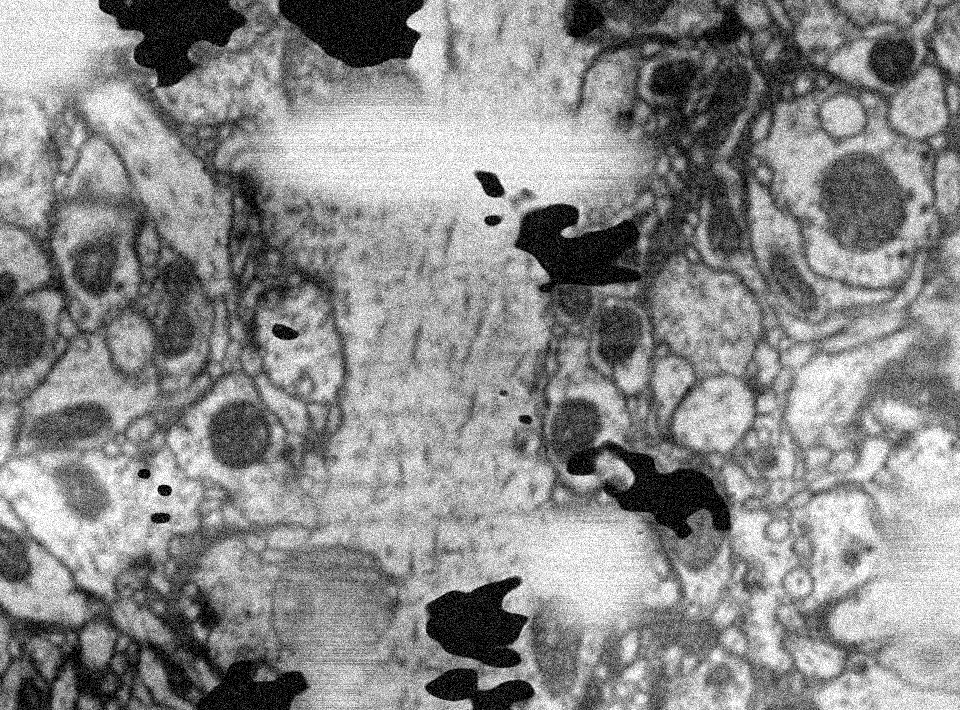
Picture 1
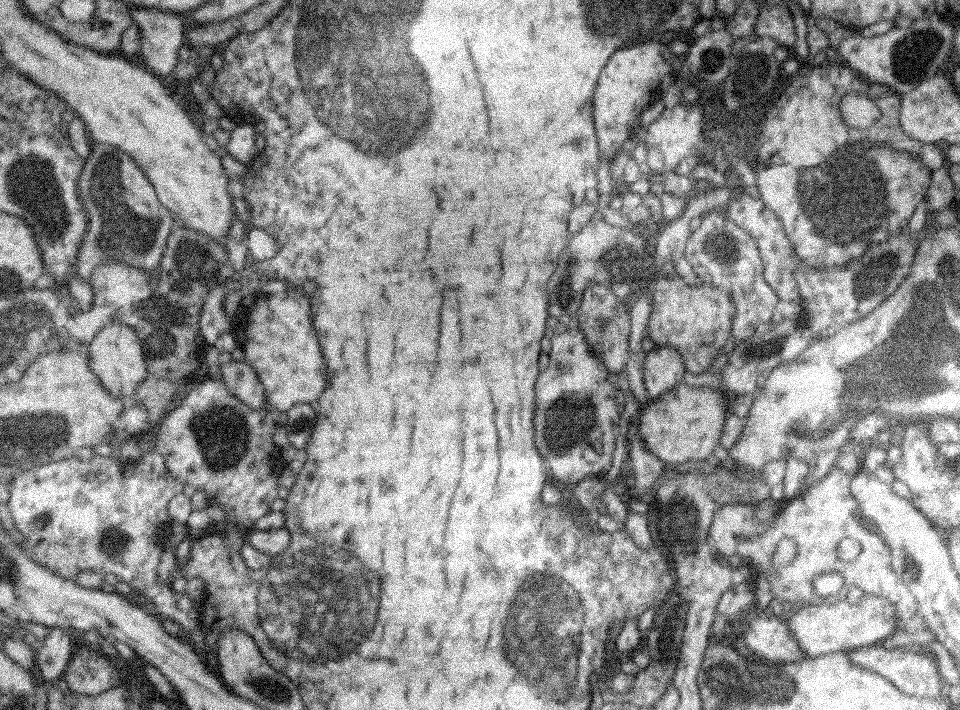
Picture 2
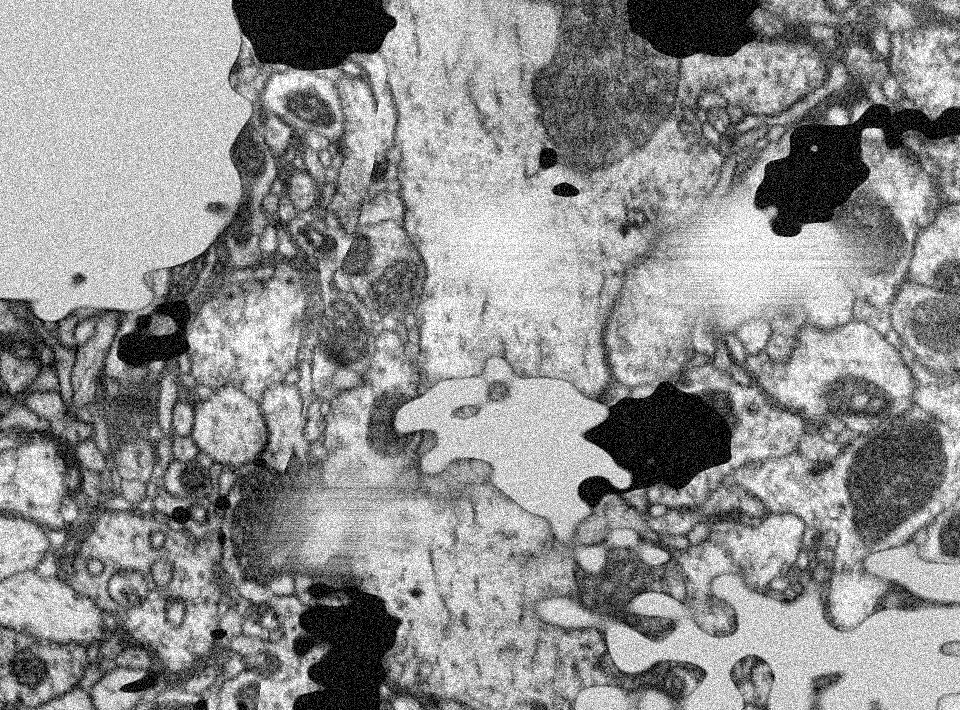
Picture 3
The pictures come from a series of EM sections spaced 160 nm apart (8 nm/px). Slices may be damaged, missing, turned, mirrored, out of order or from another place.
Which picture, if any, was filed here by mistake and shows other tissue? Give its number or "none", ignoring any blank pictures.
none

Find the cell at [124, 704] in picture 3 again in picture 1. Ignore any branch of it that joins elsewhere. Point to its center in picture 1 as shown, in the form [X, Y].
[816, 658]

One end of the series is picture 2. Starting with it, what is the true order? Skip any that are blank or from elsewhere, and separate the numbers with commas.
2, 1, 3

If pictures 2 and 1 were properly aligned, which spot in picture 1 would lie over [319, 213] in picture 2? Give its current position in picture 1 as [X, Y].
[305, 216]

